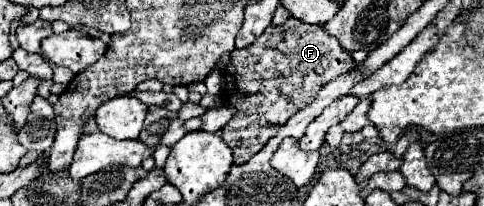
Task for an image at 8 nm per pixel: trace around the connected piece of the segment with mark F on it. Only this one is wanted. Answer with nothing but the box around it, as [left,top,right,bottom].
[223,17,355,165]

